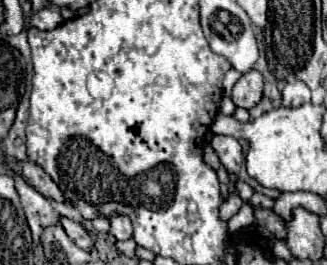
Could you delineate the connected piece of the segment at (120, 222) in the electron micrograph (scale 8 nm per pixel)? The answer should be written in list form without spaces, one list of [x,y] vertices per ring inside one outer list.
[[[118,214],[118,216],[112,216],[110,222],[112,222],[110,234],[112,234],[116,240],[128,240],[128,238],[132,238],[132,222],[130,222],[128,216]]]

